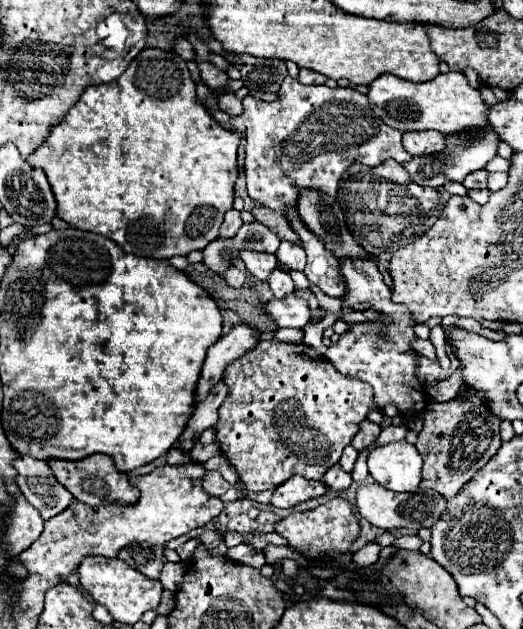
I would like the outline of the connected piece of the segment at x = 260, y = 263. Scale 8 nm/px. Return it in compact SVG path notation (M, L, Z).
M242 249L240 251L240 259L244 261L246 269L256 275L258 279L266 281L270 271L276 267L276 257L274 255L268 255L268 253L258 253L258 251L250 251L250 249Z

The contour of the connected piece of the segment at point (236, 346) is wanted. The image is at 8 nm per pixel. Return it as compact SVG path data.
M242 321L242 323L234 325L218 343L214 343L208 349L208 355L206 355L206 361L202 367L202 375L198 379L196 401L202 401L208 395L210 387L214 387L222 379L222 373L230 361L252 351L258 345L258 341L260 341L258 329L254 329L252 325Z

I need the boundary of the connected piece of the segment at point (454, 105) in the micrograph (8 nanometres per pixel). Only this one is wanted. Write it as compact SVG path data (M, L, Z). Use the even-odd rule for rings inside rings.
M458 71L440 73L426 83L412 83L394 75L382 75L374 79L368 89L368 101L374 113L382 117L386 125L400 131L434 129L442 135L456 135L462 131L484 131L490 127L490 107L480 97L480 91L470 87L468 79Z

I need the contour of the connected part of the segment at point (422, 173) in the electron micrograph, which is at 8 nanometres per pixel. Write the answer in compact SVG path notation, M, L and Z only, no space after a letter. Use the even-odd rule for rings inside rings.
M490 129L482 141L478 137L446 137L446 153L426 155L426 157L412 157L412 161L404 163L402 167L412 175L414 183L420 183L422 187L434 187L440 189L446 181L462 181L468 173L484 169L484 165L496 155L498 147L498 135Z

